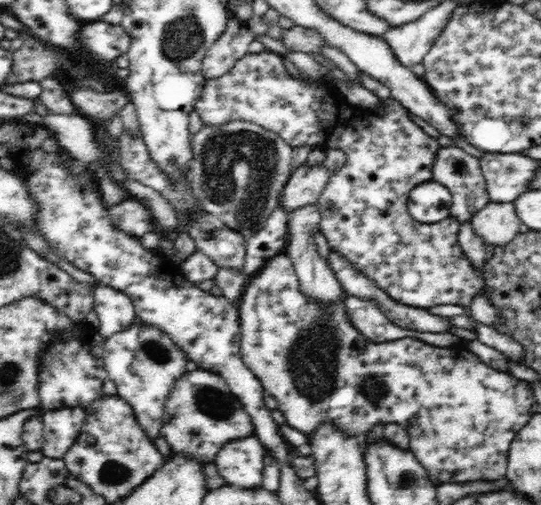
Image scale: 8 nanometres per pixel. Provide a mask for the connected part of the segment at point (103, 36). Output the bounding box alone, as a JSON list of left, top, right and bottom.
[80,20,130,62]

